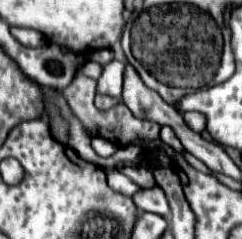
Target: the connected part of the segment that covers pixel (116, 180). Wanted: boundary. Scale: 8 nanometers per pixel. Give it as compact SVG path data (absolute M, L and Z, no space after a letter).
M106 167L104 171L106 171L106 177L108 177L108 185L110 185L114 191L132 197L132 195L140 189L136 183L132 183L132 179L128 179L126 175L122 175L116 167Z

